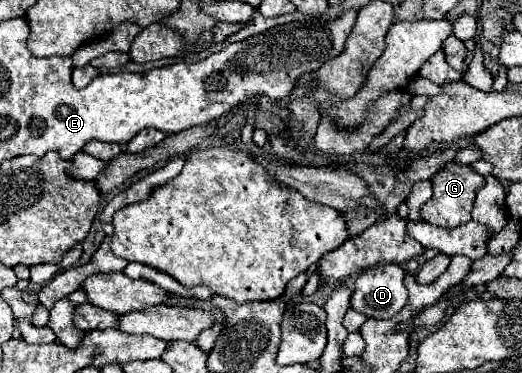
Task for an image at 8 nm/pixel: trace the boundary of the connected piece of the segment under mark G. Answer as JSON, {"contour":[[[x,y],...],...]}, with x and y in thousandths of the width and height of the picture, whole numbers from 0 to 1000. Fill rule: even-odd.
{"contour":[[[858,437],[847,458],[839,458],[828,475],[828,501],[831,501],[831,523],[828,534],[812,550],[812,592],[835,609],[851,609],[851,614],[870,614],[885,598],[897,598],[908,534],[912,534],[912,512],[916,501],[927,496],[927,475],[916,469],[912,458],[904,458],[900,448],[877,442],[877,437]]]}

